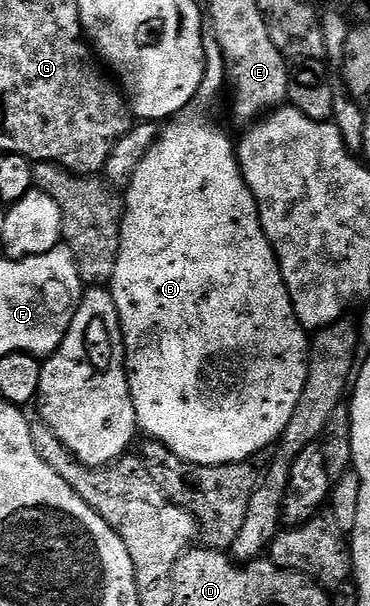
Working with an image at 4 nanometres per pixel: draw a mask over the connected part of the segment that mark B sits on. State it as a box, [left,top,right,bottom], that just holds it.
[110,19,310,468]

